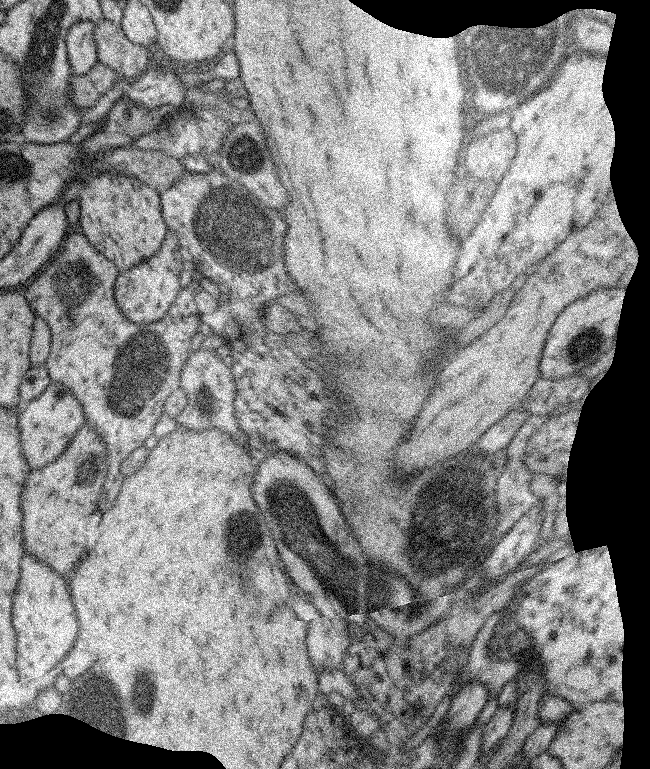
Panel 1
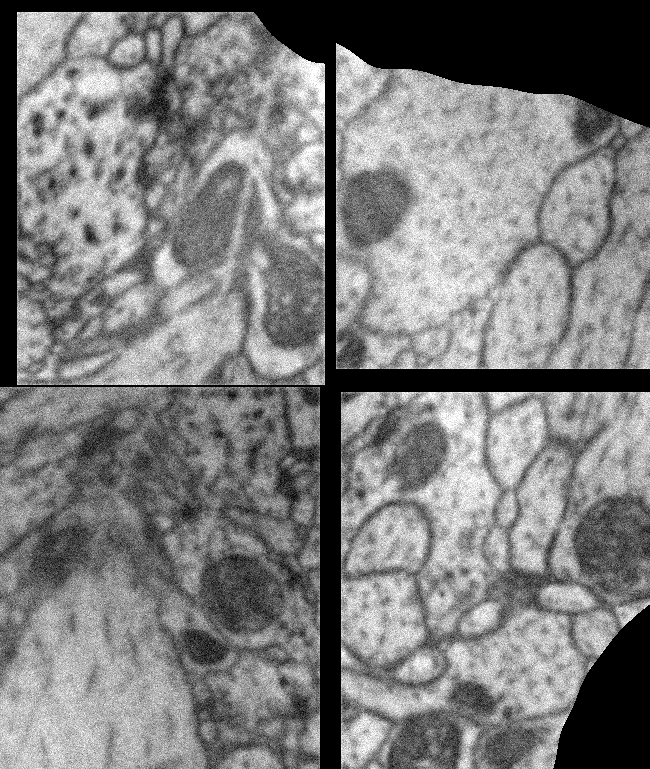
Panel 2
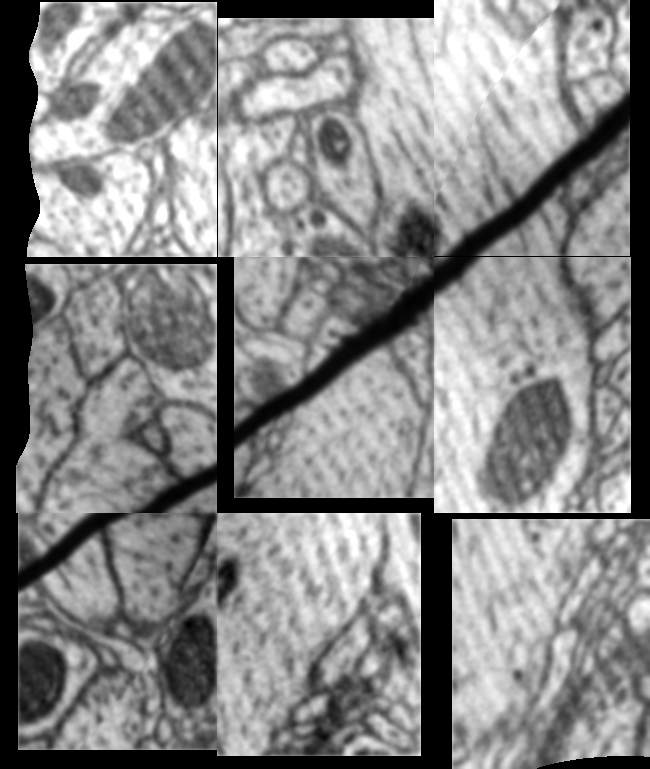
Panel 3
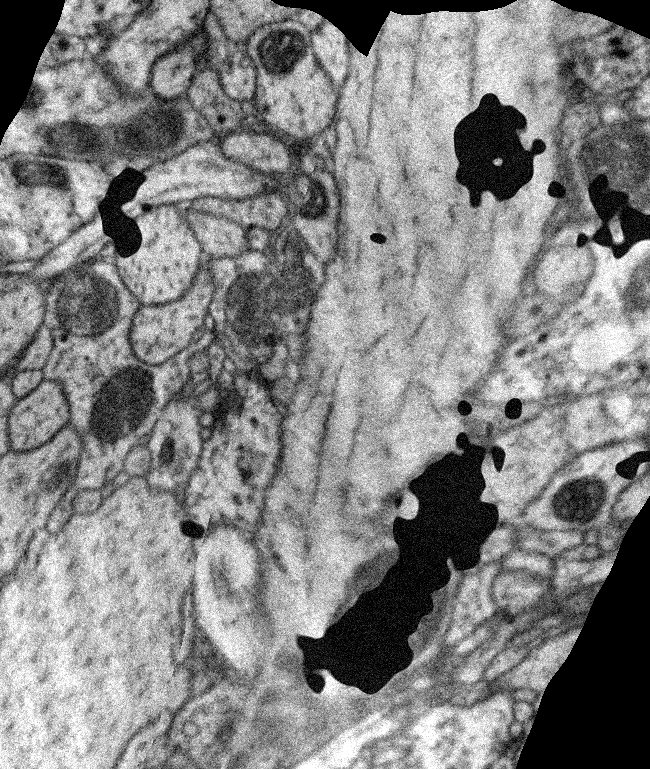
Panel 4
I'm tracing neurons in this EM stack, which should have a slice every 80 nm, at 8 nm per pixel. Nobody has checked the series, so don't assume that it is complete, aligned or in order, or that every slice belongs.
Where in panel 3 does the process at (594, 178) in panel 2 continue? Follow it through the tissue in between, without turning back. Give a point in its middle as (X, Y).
(155, 547)

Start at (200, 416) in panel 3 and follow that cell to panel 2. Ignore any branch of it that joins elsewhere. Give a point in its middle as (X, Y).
(513, 441)

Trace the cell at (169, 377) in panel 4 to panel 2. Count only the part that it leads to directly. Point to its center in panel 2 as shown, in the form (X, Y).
(434, 451)

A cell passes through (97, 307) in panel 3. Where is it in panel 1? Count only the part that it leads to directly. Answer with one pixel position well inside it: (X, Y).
(8, 325)

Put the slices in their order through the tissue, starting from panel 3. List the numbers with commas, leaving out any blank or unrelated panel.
3, 4, 1, 2

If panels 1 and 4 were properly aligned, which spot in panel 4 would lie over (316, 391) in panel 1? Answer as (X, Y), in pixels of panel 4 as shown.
(284, 448)

